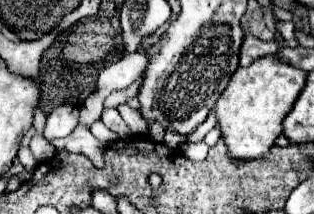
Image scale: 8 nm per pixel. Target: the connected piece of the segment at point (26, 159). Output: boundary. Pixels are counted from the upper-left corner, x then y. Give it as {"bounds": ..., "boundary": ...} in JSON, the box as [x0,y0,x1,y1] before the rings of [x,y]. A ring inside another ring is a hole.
{"bounds":[19,148,37,172],"boundary":[[[21,148],[21,150],[19,150],[19,162],[21,162],[23,168],[29,170],[29,172],[33,172],[35,166],[37,166],[37,160],[35,160],[35,156],[31,154],[29,148]]]}

